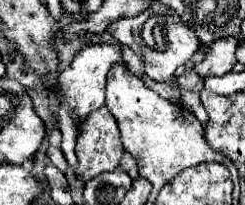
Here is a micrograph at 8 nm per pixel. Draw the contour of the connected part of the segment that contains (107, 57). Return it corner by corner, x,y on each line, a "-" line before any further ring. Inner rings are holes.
87,44
71,62
69,68
65,68
61,74
59,74
59,84
61,84
61,92
59,92
59,100
61,100
61,106
59,106
59,130
63,134
63,144
61,144
61,150
71,166
71,170
77,170
77,156
75,156
75,144
77,144
77,136
79,136
79,130
75,128
75,122
71,118
71,112
75,112
79,116
79,120
85,120
93,110
101,108
105,104
105,76
107,72
111,70
113,64
117,62
123,62
121,58
121,46
117,44

